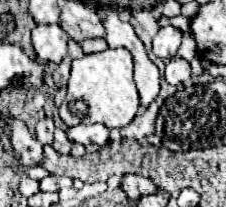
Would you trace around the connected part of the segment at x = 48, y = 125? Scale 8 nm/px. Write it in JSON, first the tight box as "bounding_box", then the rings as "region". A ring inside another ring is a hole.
{"bounding_box":[35,117,55,143],"region":[[[45,117],[45,119],[41,119],[39,123],[37,123],[37,127],[35,127],[35,135],[37,135],[37,139],[41,141],[41,143],[53,143],[53,129],[55,129],[55,125],[53,125],[53,121],[49,119],[49,117]]]}

